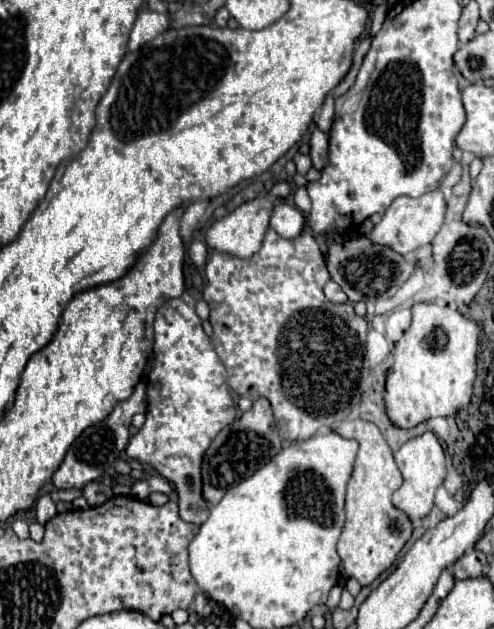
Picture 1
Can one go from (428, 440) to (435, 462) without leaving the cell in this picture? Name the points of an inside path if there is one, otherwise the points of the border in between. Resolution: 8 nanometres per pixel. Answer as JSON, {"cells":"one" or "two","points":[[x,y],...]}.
{"cells":"one","points":[[435,455]]}

